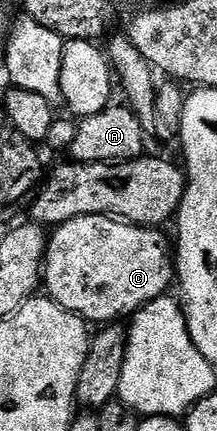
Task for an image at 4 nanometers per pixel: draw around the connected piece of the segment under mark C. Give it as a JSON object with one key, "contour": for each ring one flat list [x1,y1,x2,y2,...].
{"contour":[[84,215,64,222,49,234,46,243,45,292,60,307,90,323,114,323,129,318,156,298,167,296,169,289,166,288,175,284,176,261,172,256,172,245,158,233,161,232,154,227,131,225,128,221,100,215]]}

